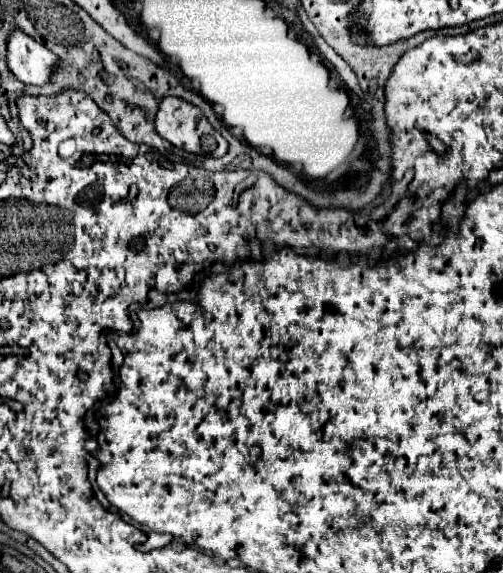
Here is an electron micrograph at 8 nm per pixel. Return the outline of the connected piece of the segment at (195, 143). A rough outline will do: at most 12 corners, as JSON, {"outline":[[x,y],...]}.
{"outline":[[161,100],[155,128],[173,146],[221,158],[229,142],[197,106]]}

